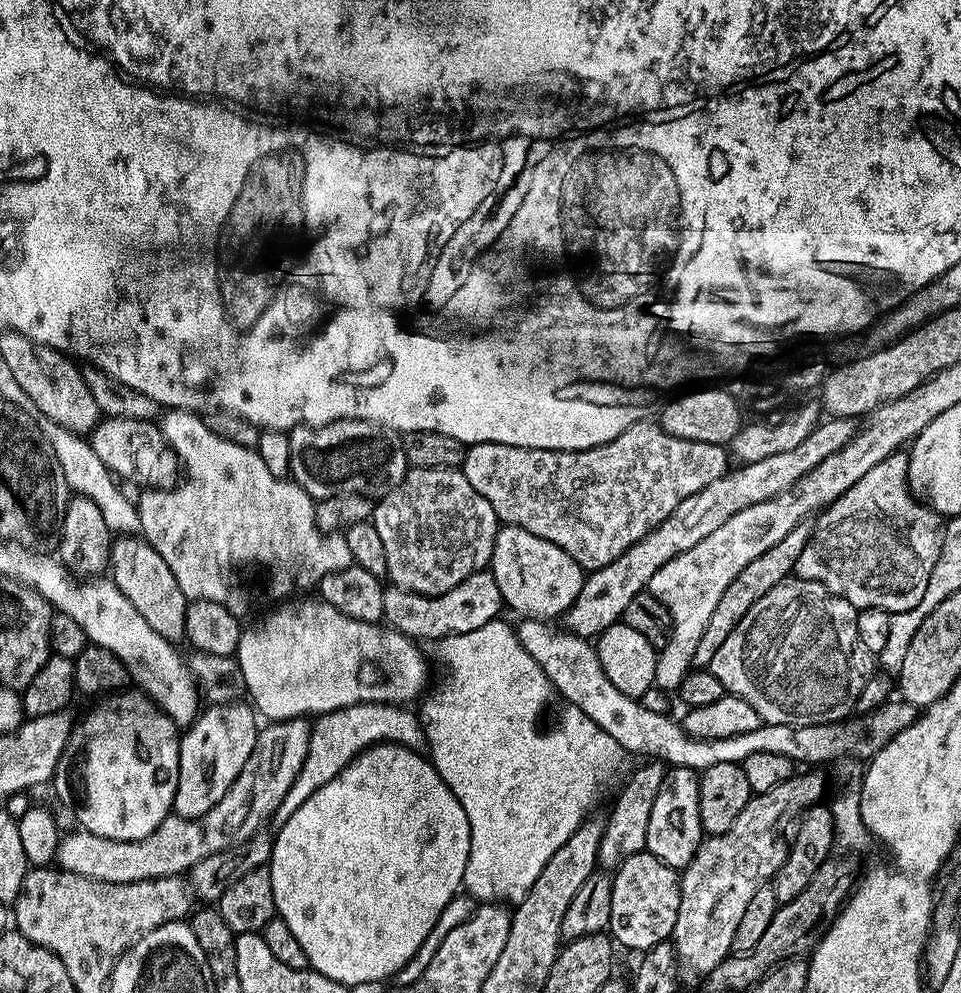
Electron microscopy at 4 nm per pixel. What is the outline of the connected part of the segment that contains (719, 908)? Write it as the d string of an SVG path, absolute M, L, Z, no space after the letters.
M804 770L793 774L774 790L757 792L742 806L742 814L734 818L734 826L717 836L701 840L700 849L682 870L678 880L676 921L670 929L670 940L676 950L681 973L707 977L732 952L734 930L742 922L742 914L762 885L786 862L786 837L804 809L819 804L824 797L824 776L820 770Z

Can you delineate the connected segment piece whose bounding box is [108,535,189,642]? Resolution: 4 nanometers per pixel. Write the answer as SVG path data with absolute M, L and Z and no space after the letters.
M117 535L112 542L112 553L108 559L110 565L110 579L112 583L130 598L134 610L146 618L146 622L162 638L173 642L184 640L186 634L186 610L189 598L182 594L182 586L178 586L178 578L166 566L162 554L154 550L147 540L139 535Z

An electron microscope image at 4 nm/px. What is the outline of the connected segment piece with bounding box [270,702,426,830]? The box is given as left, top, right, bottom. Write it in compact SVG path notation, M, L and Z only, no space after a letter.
M362 702L351 704L345 708L339 708L333 712L326 712L312 724L310 734L310 746L306 750L306 760L302 762L302 768L298 770L298 776L294 778L294 784L290 790L286 790L286 798L278 802L278 810L274 810L270 821L271 827L278 830L310 798L310 794L317 792L326 782L330 782L343 768L359 756L365 748L377 742L391 742L401 744L407 748L417 750L425 747L424 727L420 725L419 715L411 712L411 707L399 704L379 704L378 702Z

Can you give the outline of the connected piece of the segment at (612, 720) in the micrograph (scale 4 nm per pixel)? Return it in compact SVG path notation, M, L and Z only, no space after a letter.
M524 618L519 622L521 624L518 624L516 628L516 636L526 650L526 654L530 654L530 658L534 658L534 662L538 662L538 666L542 666L549 685L555 691L557 688L568 699L567 703L571 707L582 710L582 714L586 714L586 718L598 722L598 726L602 726L602 730L606 730L606 734L610 734L610 738L614 738L614 742L618 742L618 746L622 746L625 753L632 755L633 752L636 756L642 756L640 758L653 758L663 761L668 766L693 768L698 774L705 772L710 766L718 766L722 762L743 765L744 760L750 758L750 754L762 754L763 752L766 754L782 754L797 765L804 764L800 766L824 766L820 764L826 763L827 760L834 760L838 756L871 758L879 748L886 746L886 742L890 742L890 738L894 738L902 730L906 730L906 726L913 724L918 715L915 706L907 704L905 700L896 698L891 702L883 703L879 708L873 709L863 718L848 718L835 724L794 726L793 724L766 724L761 722L758 730L749 730L747 734L733 734L730 738L710 738L709 740L694 738L677 721L675 724L670 718L671 715L646 710L646 707L640 704L639 699L622 694L622 691L618 690L617 686L614 686L613 682L610 682L610 678L606 676L595 647L585 637L576 636L560 626L551 628L553 626L551 623L542 620Z

